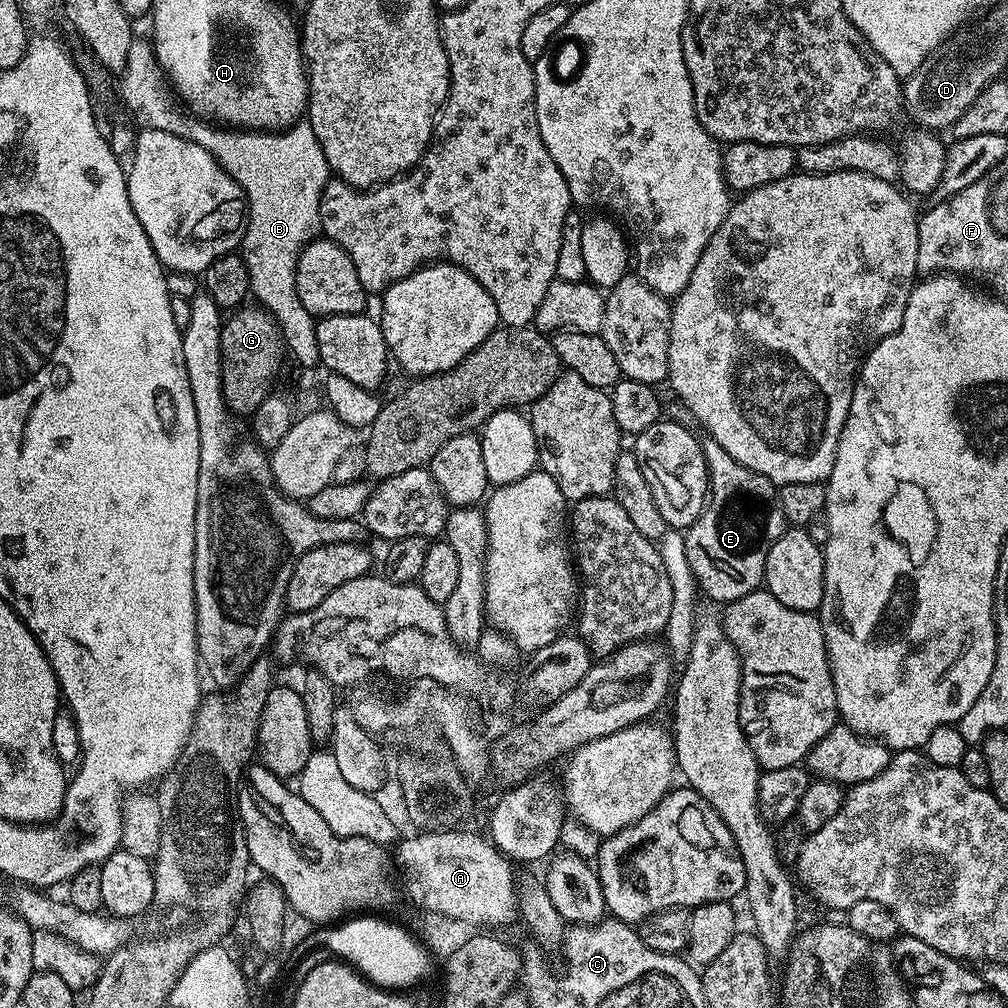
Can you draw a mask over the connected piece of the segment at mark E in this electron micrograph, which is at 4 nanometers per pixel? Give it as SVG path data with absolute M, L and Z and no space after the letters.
M705 439L702 447L704 449L704 457L706 458L706 466L708 467L708 487L710 489L710 495L708 497L708 503L704 505L704 513L683 533L685 538L686 562L689 563L690 570L693 572L693 578L696 580L699 591L703 595L705 592L712 600L727 602L729 600L737 600L746 594L755 592L763 585L766 554L770 554L770 546L774 546L774 542L778 542L780 535L785 532L786 521L780 509L780 497L778 495L777 485L771 484L762 474L758 474L754 470L742 466L742 462L734 462L734 458L730 458L730 454L726 454L726 450L722 450L722 446L718 446L718 442Z

